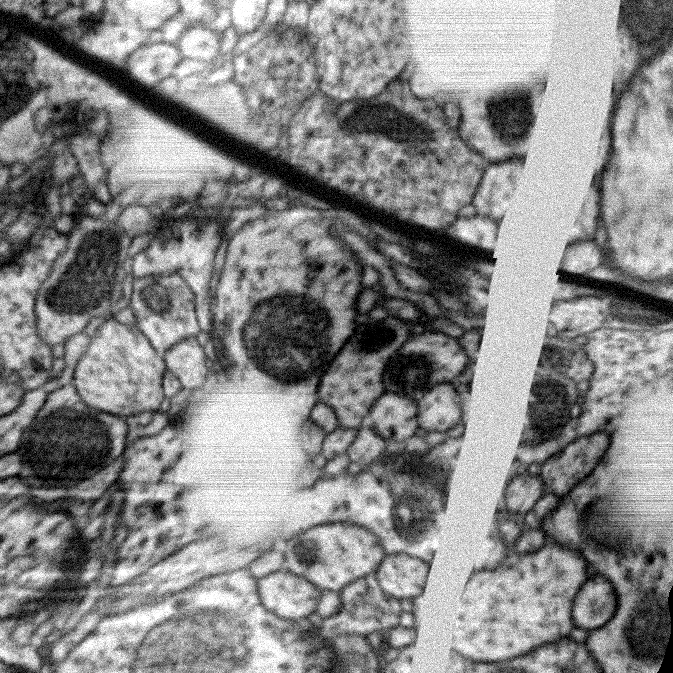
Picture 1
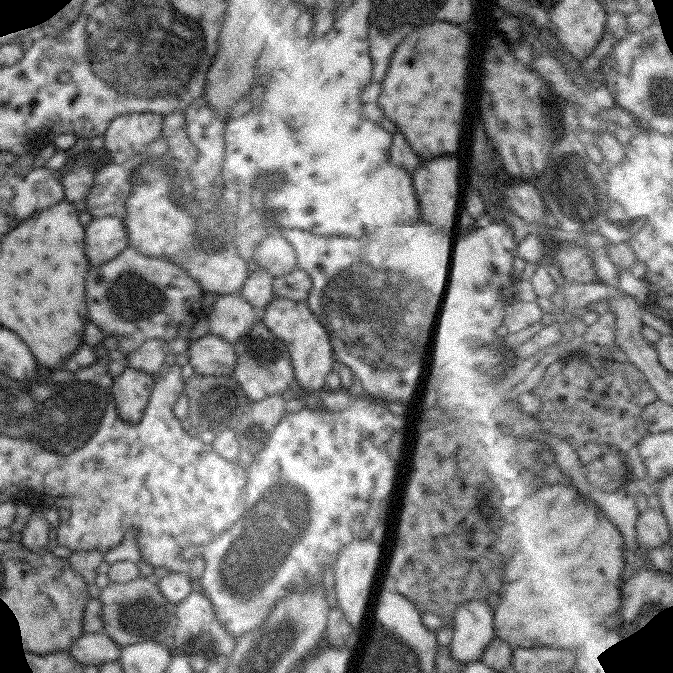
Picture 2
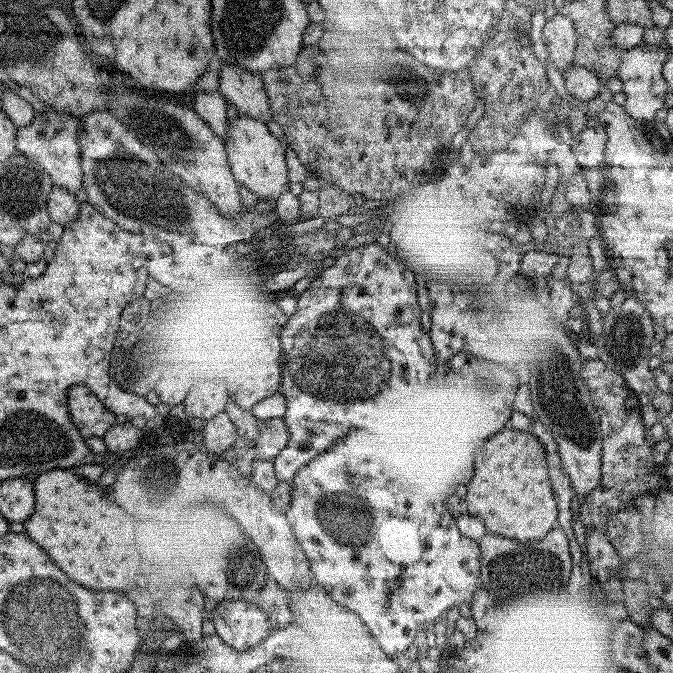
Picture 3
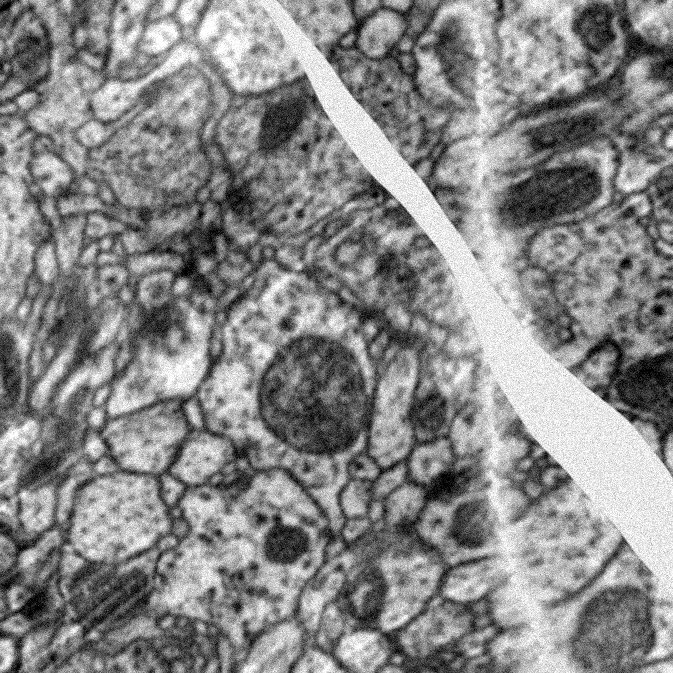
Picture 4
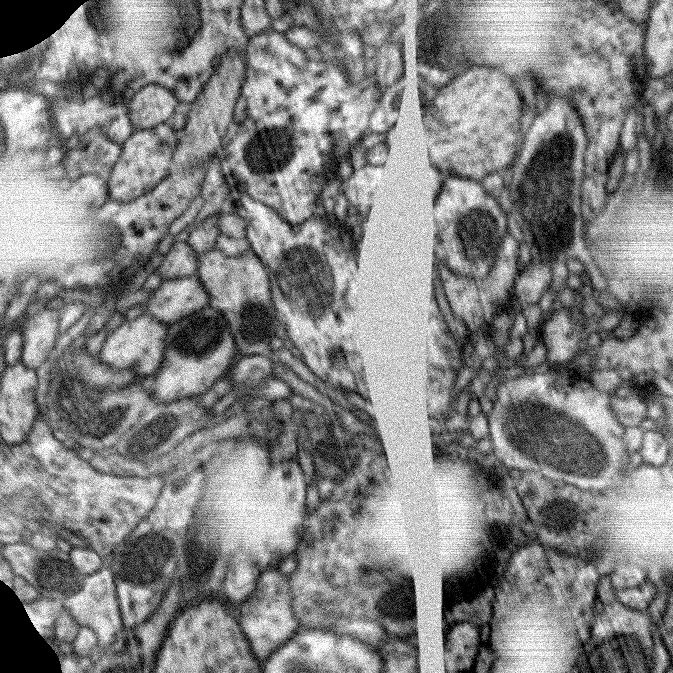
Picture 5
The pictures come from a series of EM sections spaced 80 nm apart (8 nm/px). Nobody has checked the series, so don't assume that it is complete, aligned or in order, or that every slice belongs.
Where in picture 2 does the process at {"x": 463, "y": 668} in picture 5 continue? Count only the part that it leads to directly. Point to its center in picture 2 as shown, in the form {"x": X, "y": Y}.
{"x": 472, "y": 619}

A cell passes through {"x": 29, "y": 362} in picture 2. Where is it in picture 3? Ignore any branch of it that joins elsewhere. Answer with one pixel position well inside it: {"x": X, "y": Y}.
{"x": 12, "y": 499}

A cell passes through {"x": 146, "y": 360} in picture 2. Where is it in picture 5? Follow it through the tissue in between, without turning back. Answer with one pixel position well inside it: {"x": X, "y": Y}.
{"x": 40, "y": 335}

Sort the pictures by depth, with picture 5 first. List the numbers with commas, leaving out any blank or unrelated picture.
5, 1, 3, 4, 2

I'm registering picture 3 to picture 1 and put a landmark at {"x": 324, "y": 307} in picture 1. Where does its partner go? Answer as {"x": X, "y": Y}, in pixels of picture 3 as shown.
{"x": 314, "y": 321}

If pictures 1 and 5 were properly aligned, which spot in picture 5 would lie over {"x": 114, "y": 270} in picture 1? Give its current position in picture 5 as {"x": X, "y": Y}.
{"x": 531, "y": 222}

